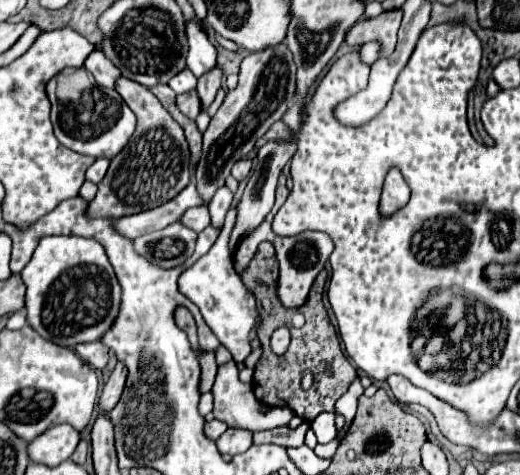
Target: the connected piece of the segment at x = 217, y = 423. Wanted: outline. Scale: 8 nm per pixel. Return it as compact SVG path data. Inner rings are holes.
M211 420L211 422L205 424L205 434L207 434L209 438L219 438L227 428L229 428L229 426L223 424L221 420Z

